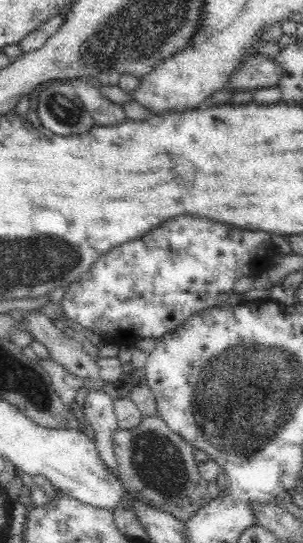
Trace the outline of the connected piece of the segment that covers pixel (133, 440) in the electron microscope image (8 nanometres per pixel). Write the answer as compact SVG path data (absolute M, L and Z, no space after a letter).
M143 416L138 426L116 429L112 449L118 463L117 471L124 489L133 499L148 501L160 511L168 512L185 523L211 500L218 499L222 488L216 482L206 481L194 461L194 447L184 441L156 416Z

